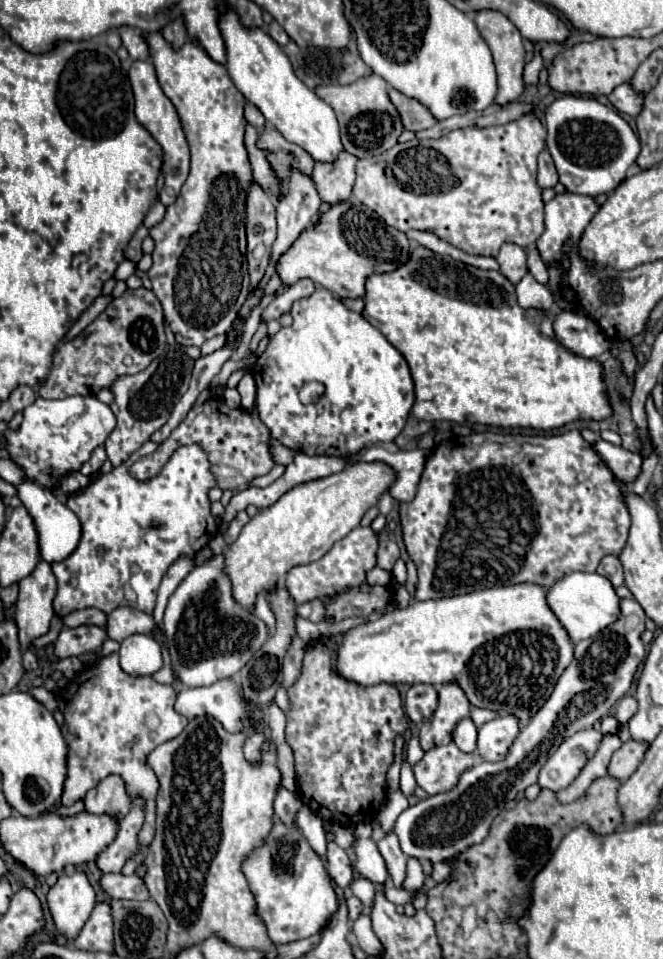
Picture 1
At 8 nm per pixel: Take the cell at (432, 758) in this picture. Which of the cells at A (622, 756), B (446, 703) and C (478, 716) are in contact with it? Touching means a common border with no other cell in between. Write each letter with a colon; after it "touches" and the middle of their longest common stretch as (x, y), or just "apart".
A: apart
B: touches (438, 745)
C: apart

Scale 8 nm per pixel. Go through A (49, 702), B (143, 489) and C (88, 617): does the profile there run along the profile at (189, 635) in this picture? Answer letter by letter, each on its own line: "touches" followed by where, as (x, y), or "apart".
A: apart
B: touches (212, 539)
C: apart

